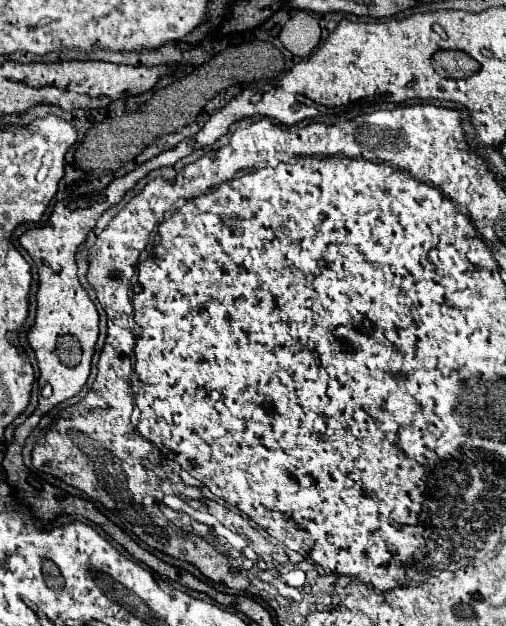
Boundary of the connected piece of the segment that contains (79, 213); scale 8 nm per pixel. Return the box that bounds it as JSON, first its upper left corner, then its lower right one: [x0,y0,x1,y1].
[19,149,191,421]

